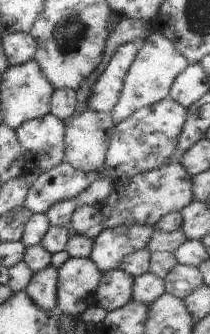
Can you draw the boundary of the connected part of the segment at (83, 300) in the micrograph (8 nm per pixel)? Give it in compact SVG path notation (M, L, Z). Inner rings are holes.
M69 258L58 269L57 308L63 315L79 318L89 307L102 273L89 258Z

